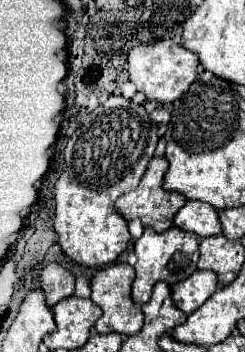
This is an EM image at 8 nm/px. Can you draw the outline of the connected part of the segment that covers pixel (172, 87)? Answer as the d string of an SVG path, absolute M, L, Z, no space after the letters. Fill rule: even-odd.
M162 38L152 44L136 44L128 54L128 66L130 80L136 84L136 88L142 90L148 100L158 100L160 104L170 104L178 100L198 78L198 56L192 50L176 44L172 38Z

